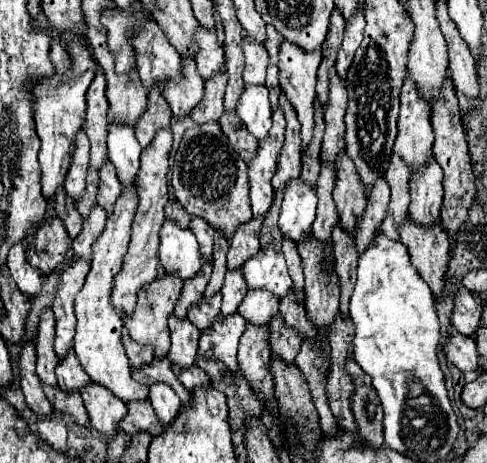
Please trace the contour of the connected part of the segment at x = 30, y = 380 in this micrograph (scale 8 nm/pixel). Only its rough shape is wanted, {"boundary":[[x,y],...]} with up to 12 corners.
{"boundary":[[23,345],[21,389],[29,409],[41,419],[53,407],[35,373],[35,345]]}

